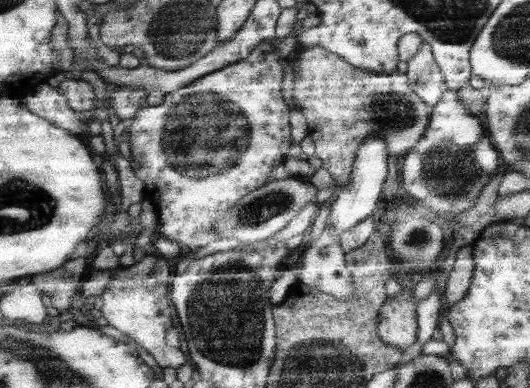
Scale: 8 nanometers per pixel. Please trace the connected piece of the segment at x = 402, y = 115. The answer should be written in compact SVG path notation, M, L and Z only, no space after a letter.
M312 46L312 48L302 48L298 54L298 80L294 78L294 102L296 108L302 110L308 122L308 134L312 136L316 144L316 156L324 162L324 170L336 180L338 186L348 184L352 176L352 166L356 162L356 152L364 144L368 136L382 136L388 144L388 158L390 156L404 156L424 134L424 128L430 118L428 104L424 104L412 88L408 88L408 78L406 74L372 74L364 72L352 64L348 64L344 58L328 52L324 46Z

